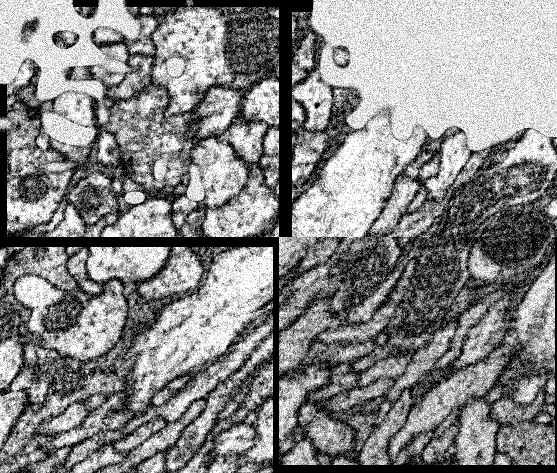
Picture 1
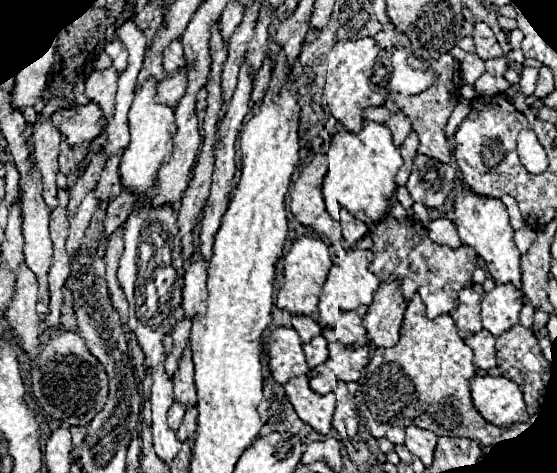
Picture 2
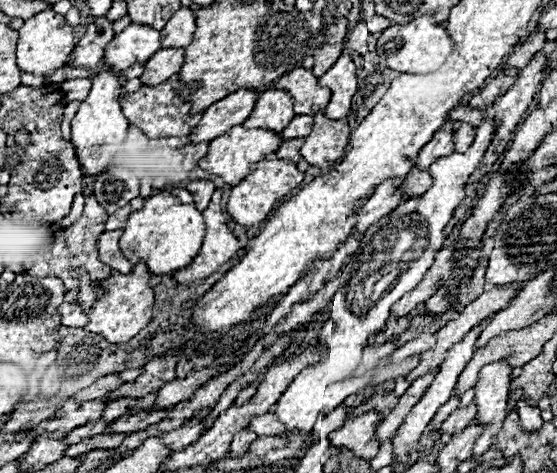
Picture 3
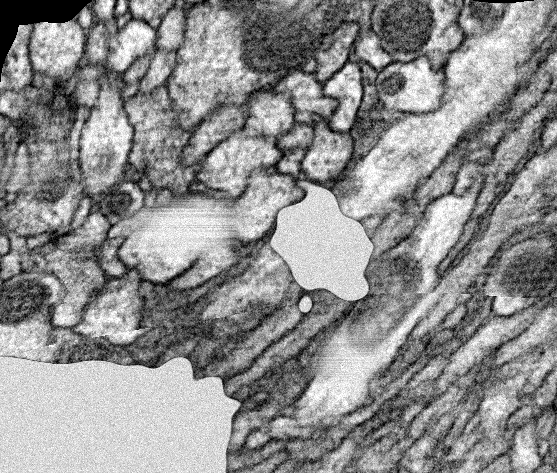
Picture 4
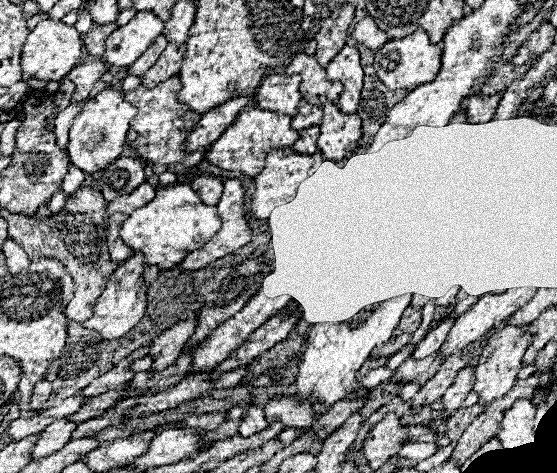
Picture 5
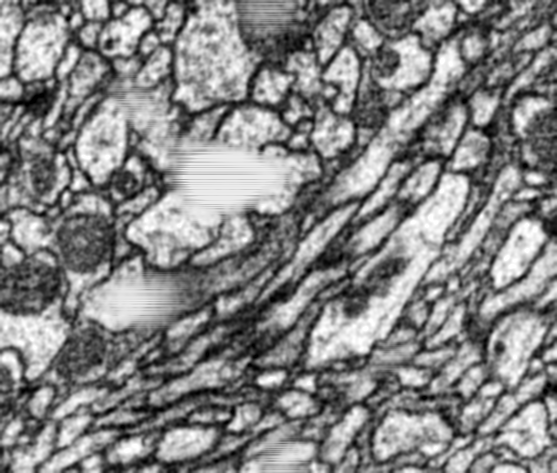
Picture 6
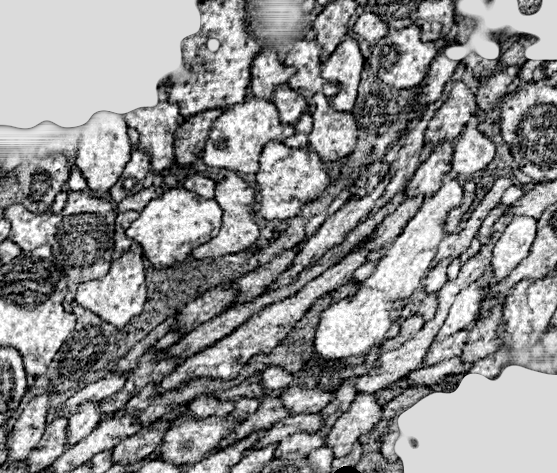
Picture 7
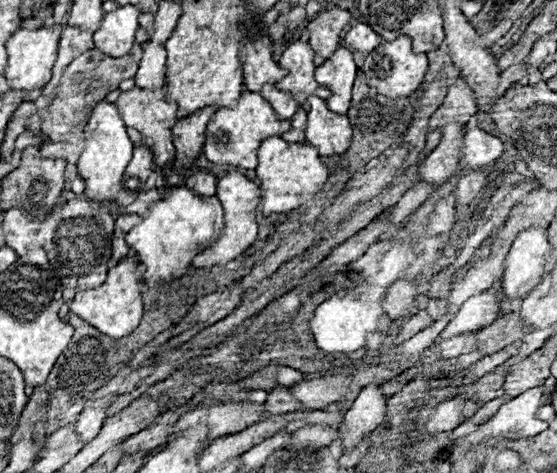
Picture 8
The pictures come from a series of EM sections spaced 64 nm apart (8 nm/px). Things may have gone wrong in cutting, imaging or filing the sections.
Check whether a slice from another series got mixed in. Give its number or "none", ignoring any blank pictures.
none

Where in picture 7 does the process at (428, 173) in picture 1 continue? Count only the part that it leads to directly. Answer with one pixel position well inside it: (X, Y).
(473, 152)

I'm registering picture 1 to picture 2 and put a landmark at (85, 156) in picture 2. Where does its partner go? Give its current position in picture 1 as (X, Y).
(357, 408)

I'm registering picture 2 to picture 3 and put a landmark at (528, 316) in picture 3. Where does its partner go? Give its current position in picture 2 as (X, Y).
(14, 329)

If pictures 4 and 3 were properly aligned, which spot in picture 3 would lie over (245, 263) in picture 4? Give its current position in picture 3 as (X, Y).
(251, 247)

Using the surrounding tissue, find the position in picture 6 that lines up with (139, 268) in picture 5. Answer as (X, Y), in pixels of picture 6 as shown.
(142, 264)

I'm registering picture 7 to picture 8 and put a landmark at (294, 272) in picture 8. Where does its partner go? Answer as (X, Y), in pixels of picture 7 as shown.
(300, 276)

